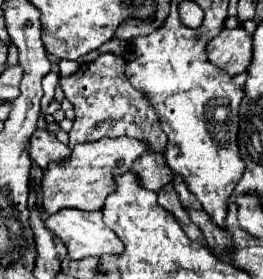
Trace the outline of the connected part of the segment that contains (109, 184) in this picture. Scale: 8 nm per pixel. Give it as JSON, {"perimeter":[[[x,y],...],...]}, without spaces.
{"perimeter":[[[124,136],[124,138],[104,138],[92,144],[76,144],[68,160],[64,160],[62,164],[50,164],[48,170],[44,172],[42,180],[44,212],[54,214],[60,212],[62,208],[78,208],[86,212],[102,210],[106,196],[116,190],[114,178],[124,172],[134,172],[140,184],[152,192],[160,192],[160,188],[170,184],[174,178],[174,172],[166,164],[164,152],[154,152],[148,144],[136,138]]]}

